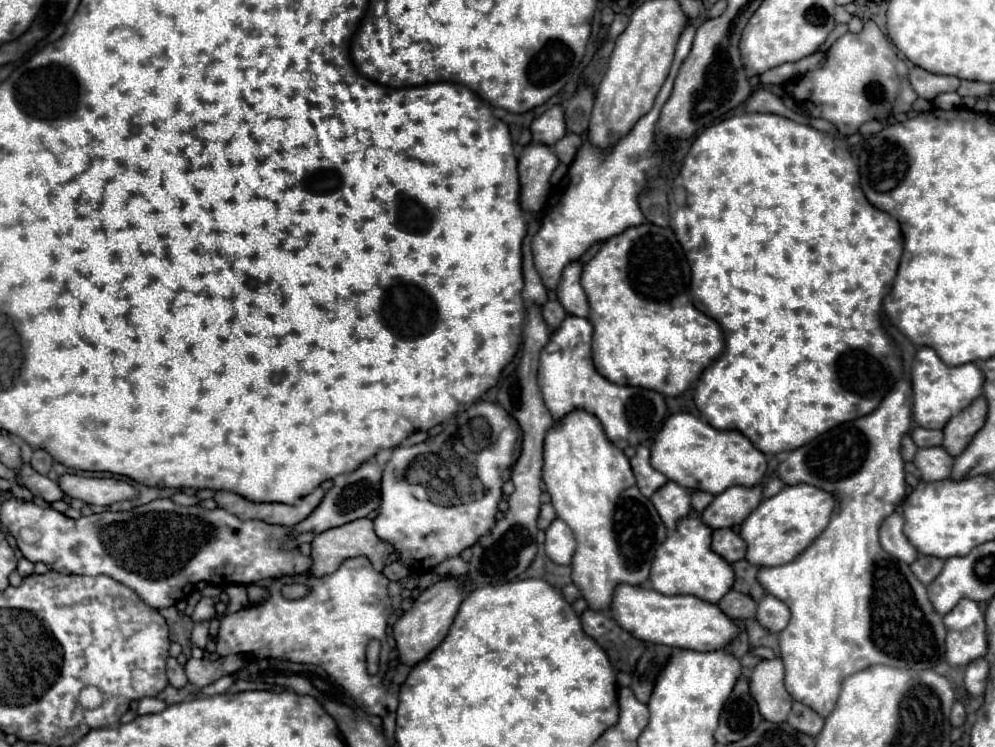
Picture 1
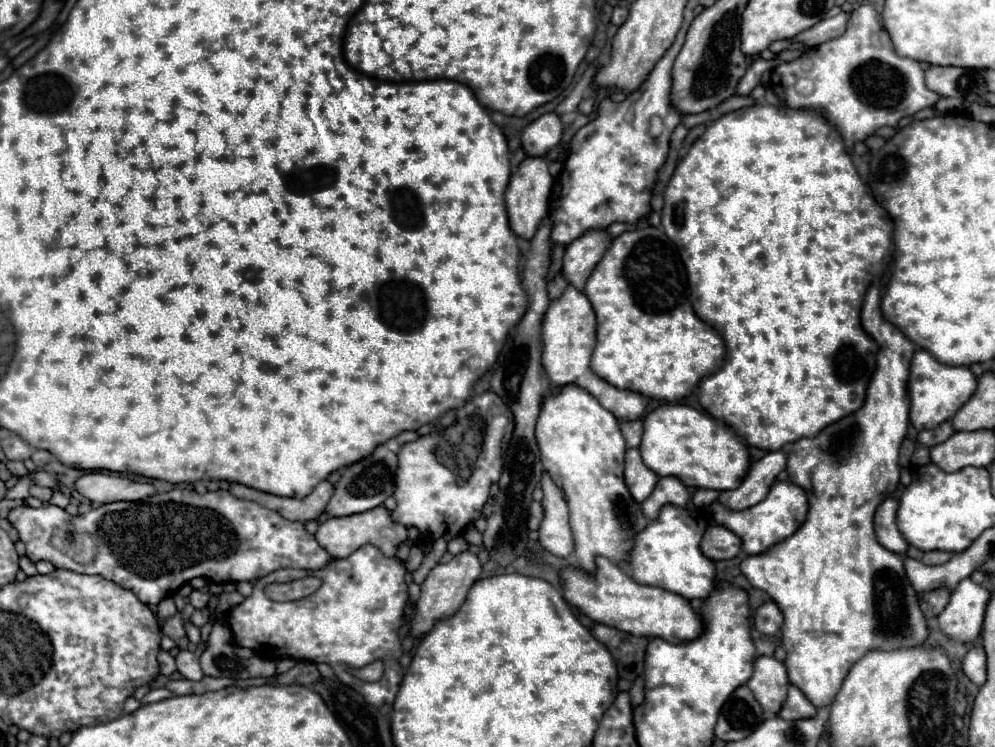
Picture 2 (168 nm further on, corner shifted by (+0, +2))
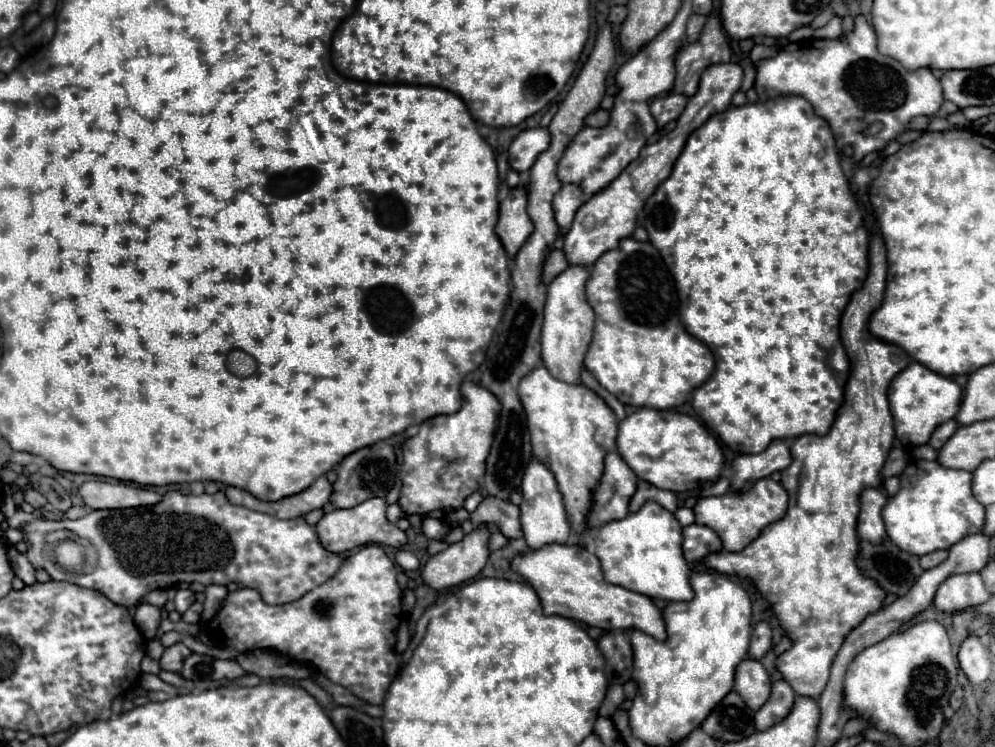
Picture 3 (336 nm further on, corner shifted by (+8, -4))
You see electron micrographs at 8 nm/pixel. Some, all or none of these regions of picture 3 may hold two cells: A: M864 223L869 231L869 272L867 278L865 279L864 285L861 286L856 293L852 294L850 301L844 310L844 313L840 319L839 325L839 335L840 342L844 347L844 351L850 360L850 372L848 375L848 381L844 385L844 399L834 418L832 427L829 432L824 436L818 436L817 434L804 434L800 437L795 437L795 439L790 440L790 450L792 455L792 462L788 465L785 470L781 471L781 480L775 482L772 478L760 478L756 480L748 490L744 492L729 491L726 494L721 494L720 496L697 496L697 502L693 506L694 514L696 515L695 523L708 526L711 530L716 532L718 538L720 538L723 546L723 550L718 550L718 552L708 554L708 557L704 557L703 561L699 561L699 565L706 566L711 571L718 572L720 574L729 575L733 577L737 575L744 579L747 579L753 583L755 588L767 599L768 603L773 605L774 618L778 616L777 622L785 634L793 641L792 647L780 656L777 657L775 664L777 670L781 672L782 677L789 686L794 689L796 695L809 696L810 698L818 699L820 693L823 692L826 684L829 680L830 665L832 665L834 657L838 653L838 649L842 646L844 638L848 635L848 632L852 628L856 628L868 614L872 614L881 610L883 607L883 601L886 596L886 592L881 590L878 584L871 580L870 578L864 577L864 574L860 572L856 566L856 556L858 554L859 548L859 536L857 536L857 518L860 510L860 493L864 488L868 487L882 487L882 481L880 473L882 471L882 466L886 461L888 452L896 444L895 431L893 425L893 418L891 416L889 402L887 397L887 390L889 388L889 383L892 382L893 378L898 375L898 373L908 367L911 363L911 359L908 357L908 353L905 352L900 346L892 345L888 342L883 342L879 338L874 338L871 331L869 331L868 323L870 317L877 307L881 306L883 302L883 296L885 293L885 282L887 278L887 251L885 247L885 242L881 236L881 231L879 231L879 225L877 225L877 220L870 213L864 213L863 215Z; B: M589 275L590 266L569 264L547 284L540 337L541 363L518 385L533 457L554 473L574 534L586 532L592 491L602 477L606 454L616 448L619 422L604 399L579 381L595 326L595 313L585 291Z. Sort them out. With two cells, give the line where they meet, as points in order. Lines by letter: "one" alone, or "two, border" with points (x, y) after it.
A: two, border (779, 482), (787, 494), (787, 507), (783, 514), (768, 523), (738, 551), (723, 549)
B: two, border (541, 363), (558, 379), (570, 383), (579, 382)

